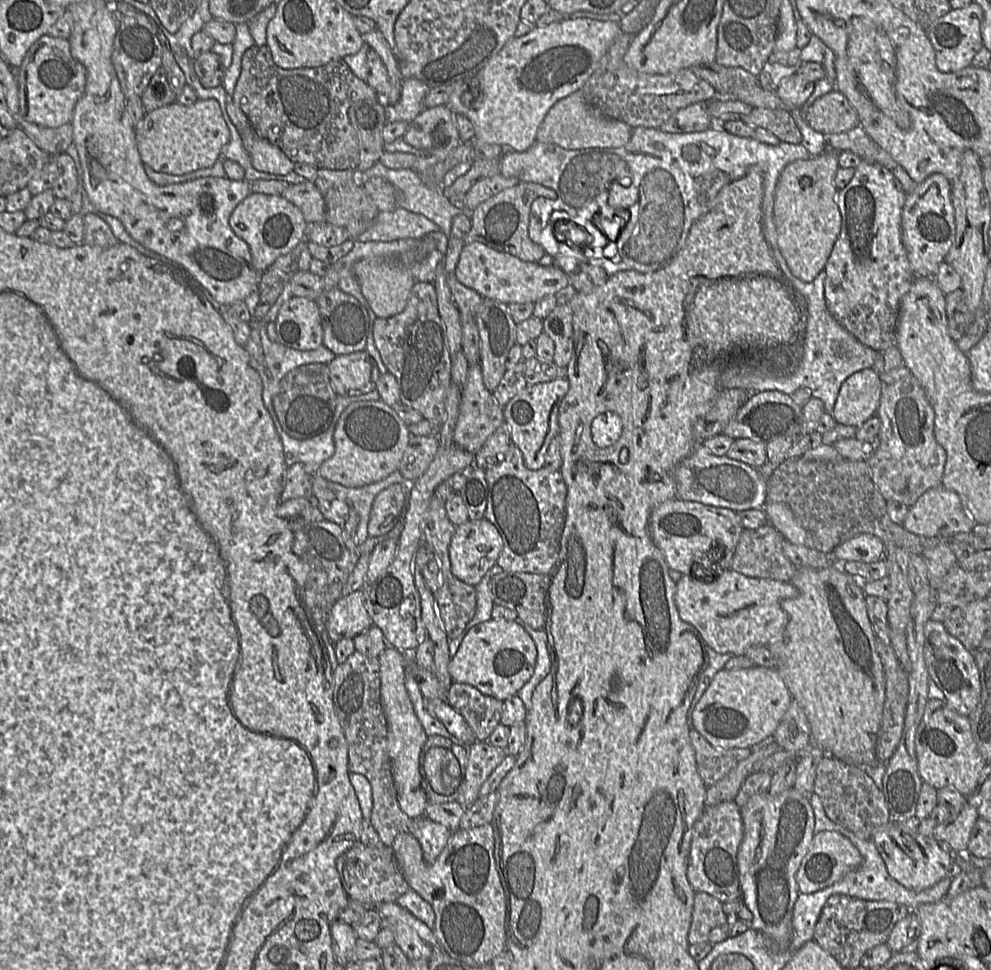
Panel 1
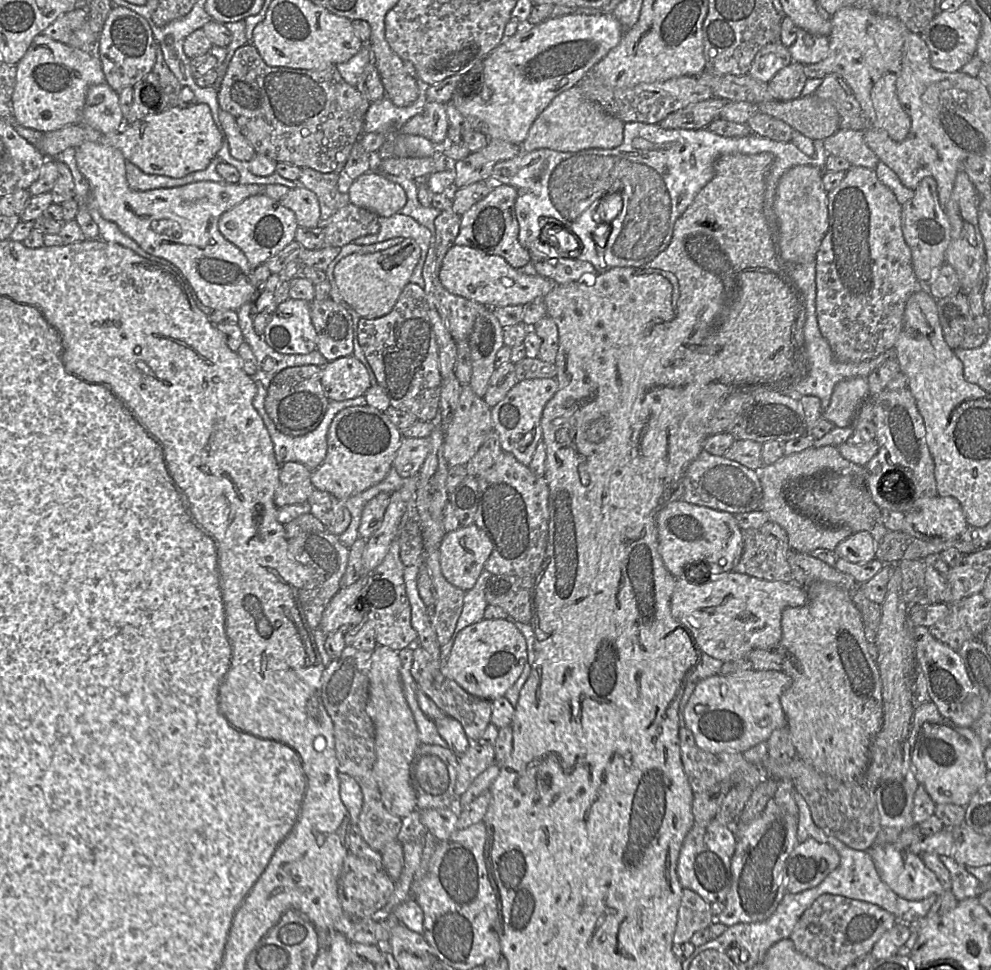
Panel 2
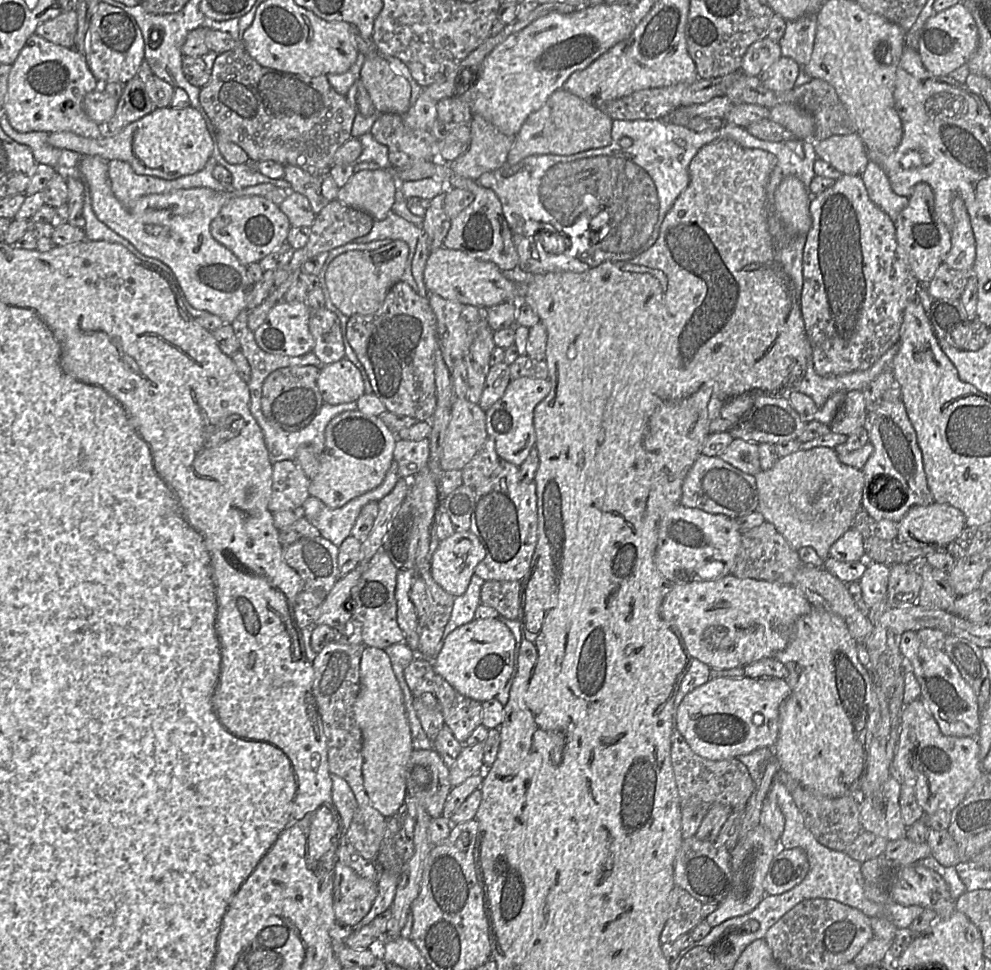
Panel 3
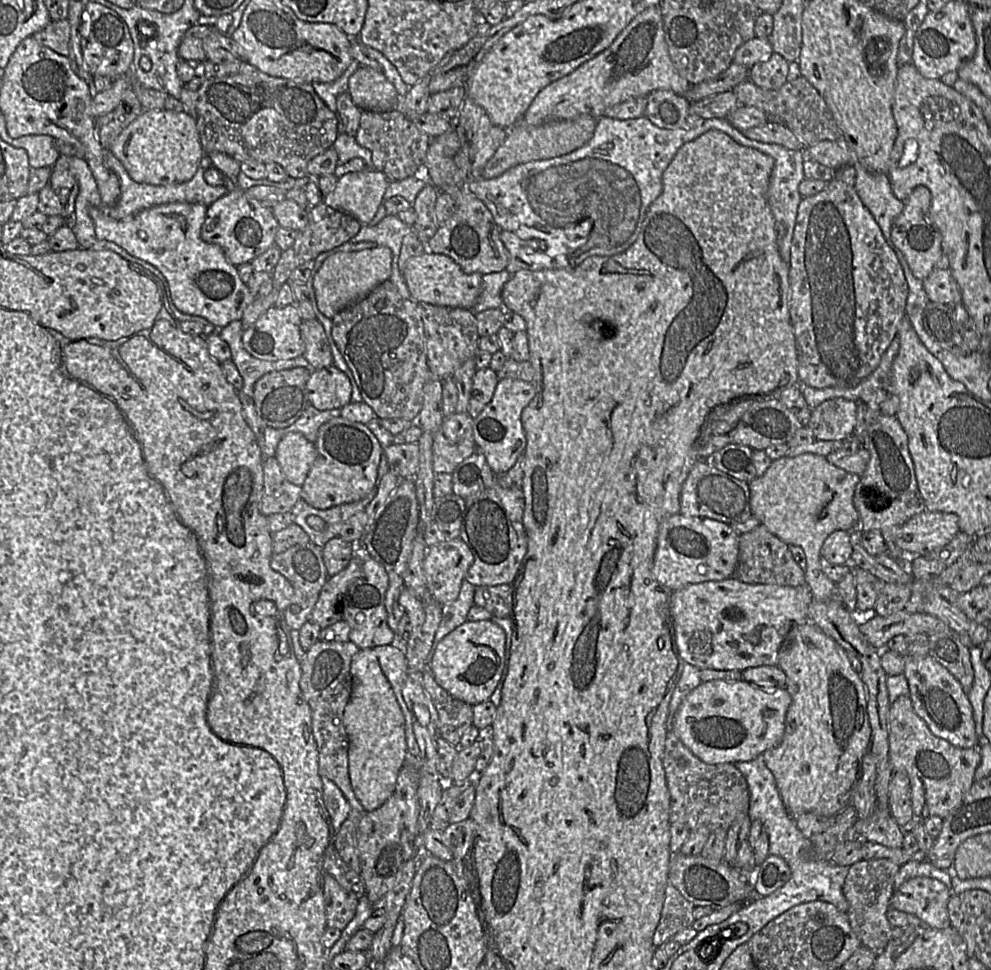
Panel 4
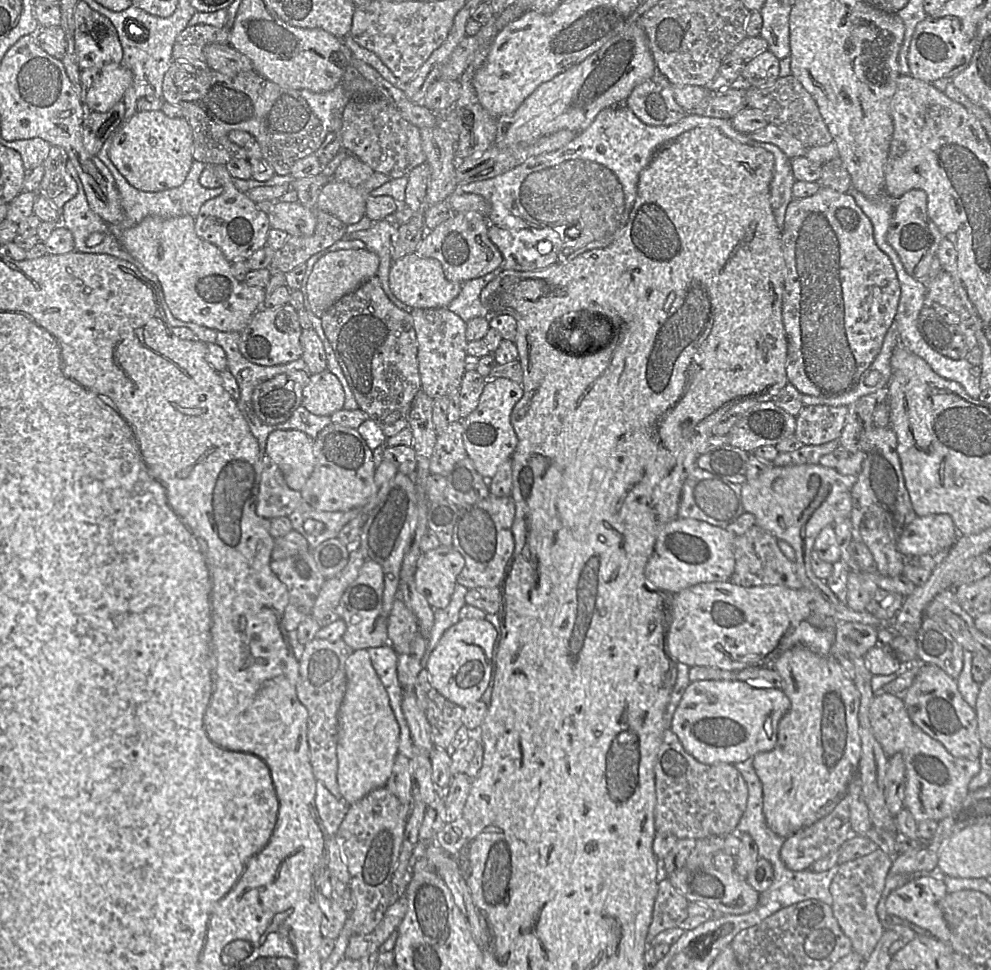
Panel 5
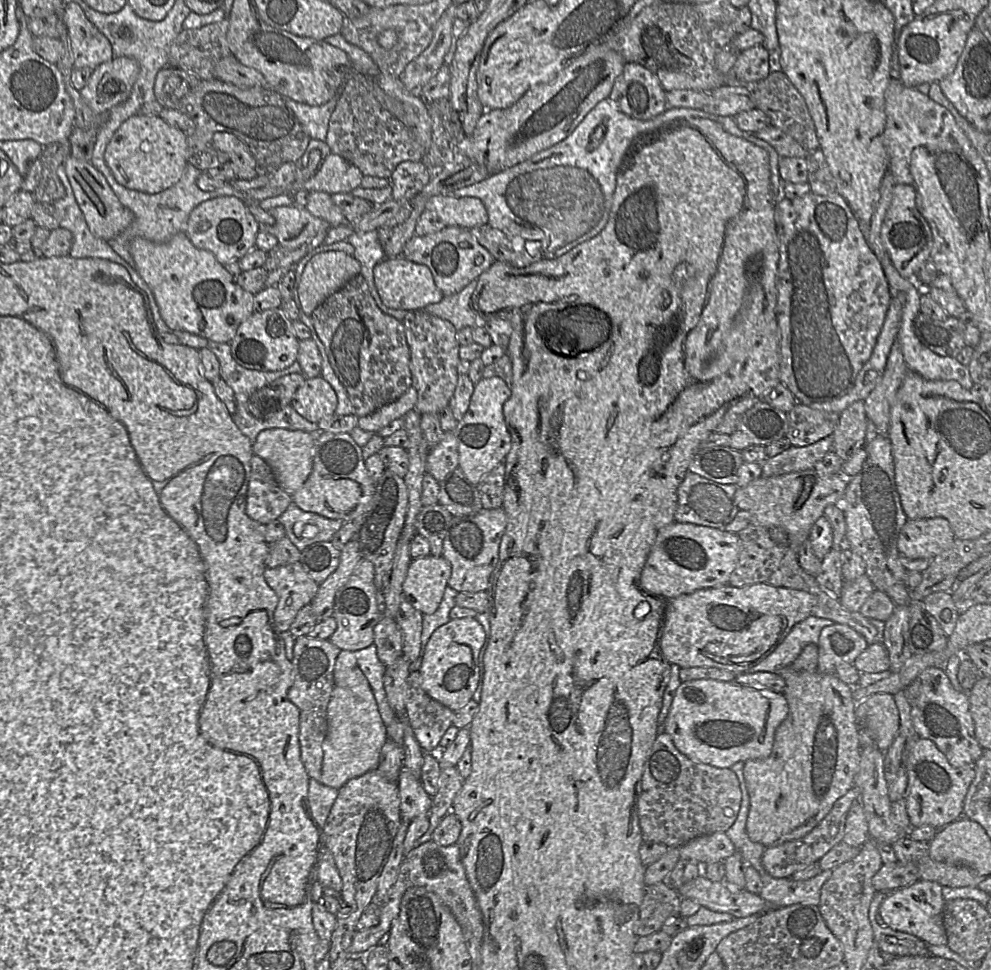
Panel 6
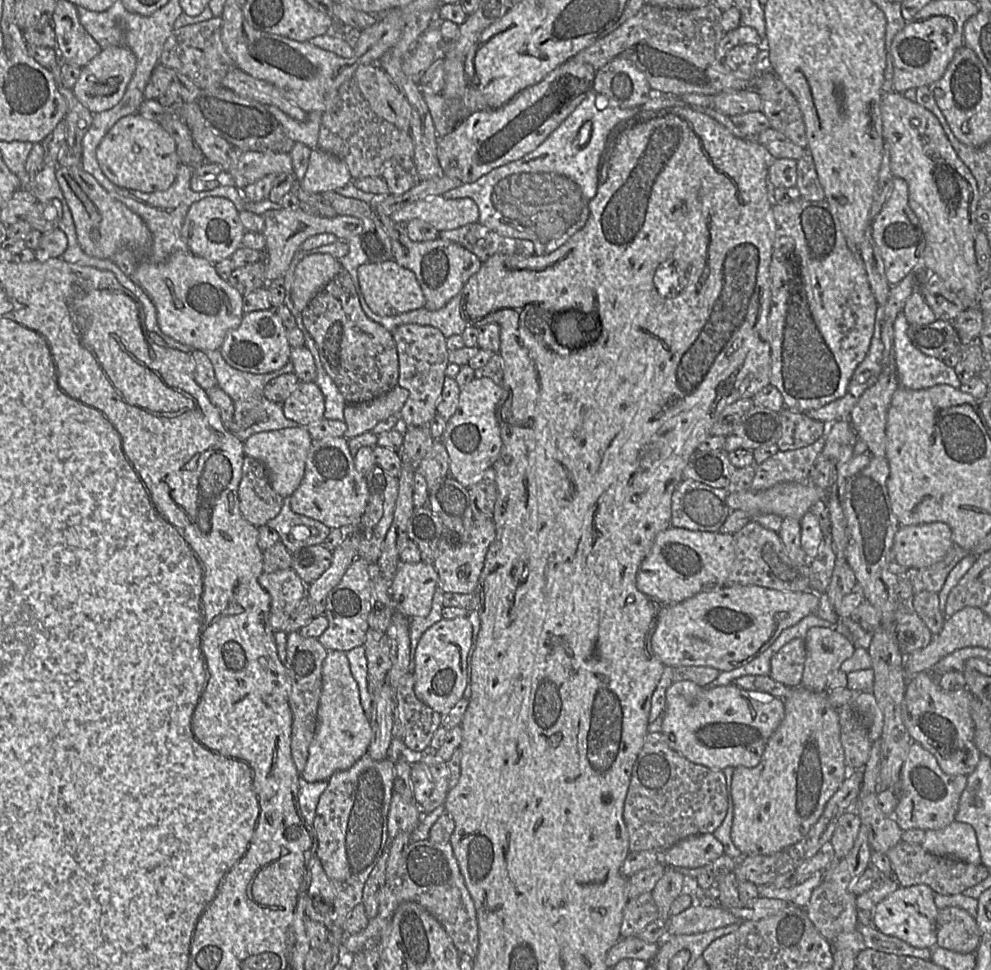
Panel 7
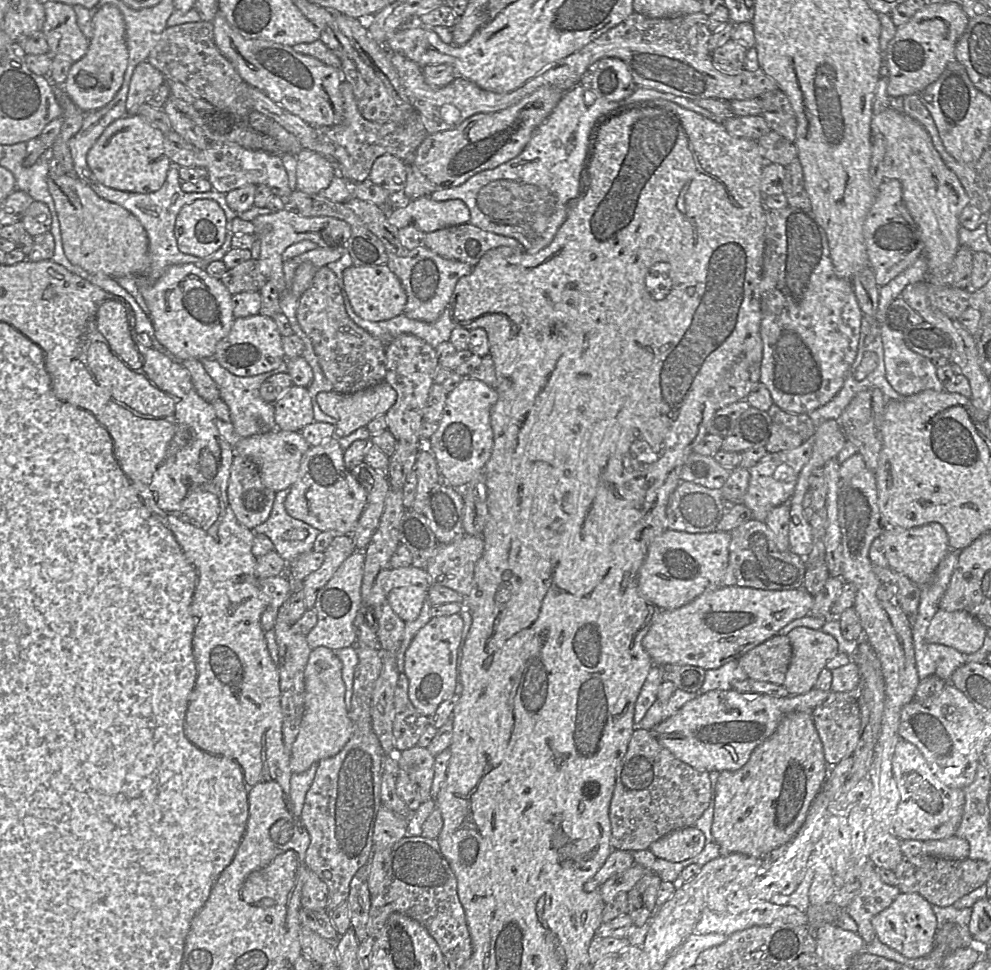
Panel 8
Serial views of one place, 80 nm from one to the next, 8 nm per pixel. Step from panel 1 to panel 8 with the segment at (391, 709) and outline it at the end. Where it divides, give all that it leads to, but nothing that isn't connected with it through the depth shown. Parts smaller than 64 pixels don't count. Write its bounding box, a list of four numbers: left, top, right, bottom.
[290,646,353,773]

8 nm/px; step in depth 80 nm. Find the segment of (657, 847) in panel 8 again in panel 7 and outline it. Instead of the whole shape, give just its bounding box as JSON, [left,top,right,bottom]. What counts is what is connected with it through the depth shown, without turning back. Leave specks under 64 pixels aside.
[660,833,724,869]

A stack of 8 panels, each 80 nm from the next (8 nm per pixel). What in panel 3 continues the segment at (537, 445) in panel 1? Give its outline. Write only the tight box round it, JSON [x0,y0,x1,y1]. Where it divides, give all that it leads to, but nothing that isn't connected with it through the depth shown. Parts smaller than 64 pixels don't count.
[486,378,549,467]

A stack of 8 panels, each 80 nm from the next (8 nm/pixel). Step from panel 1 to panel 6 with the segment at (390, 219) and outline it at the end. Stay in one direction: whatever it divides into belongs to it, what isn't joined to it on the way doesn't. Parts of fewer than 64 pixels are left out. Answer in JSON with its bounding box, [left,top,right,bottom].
[346,230,386,306]

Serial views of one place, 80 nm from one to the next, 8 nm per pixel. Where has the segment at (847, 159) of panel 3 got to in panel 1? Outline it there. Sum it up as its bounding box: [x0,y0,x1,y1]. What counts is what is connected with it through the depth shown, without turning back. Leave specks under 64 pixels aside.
[827,126,906,175]

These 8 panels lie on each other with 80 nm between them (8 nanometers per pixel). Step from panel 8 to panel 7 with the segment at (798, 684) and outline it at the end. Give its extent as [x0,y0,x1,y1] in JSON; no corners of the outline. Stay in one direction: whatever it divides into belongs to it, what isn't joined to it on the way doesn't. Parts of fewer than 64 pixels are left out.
[800,627,856,692]

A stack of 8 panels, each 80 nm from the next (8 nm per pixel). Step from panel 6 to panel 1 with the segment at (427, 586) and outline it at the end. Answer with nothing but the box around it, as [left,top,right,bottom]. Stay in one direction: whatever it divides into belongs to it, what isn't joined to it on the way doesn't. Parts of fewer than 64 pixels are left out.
[448,518,503,586]

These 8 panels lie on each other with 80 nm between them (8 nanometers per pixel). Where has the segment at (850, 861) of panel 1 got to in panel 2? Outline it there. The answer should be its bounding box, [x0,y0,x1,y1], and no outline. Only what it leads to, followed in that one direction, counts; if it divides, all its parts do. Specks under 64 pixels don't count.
[785,839,840,893]

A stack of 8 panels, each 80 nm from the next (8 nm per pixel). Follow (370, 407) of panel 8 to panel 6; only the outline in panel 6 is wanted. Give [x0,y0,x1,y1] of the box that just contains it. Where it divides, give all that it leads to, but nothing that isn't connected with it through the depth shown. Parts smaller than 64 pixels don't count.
[357,387,417,433]

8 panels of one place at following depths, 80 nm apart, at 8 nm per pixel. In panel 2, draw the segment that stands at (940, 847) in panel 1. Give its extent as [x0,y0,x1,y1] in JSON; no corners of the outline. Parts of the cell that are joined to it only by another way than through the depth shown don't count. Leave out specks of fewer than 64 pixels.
[868,844,951,901]

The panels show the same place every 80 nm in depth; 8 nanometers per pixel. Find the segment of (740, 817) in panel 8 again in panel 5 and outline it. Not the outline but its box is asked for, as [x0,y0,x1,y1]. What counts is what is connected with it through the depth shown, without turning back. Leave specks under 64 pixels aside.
[753,645,861,838]

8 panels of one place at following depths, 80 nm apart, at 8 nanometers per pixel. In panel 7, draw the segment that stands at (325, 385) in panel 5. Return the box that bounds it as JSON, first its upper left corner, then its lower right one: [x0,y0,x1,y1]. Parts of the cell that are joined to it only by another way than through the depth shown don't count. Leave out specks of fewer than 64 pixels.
[282,381,325,427]

